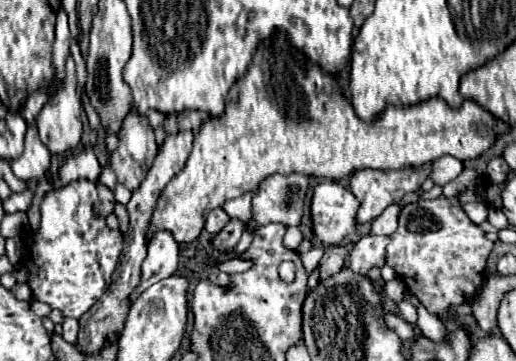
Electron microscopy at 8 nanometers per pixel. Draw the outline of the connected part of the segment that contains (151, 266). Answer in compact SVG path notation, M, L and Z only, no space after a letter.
M157 232L147 246L141 286L137 286L137 290L129 294L129 302L137 300L151 284L175 274L177 266L179 266L179 244L173 240L169 232Z

